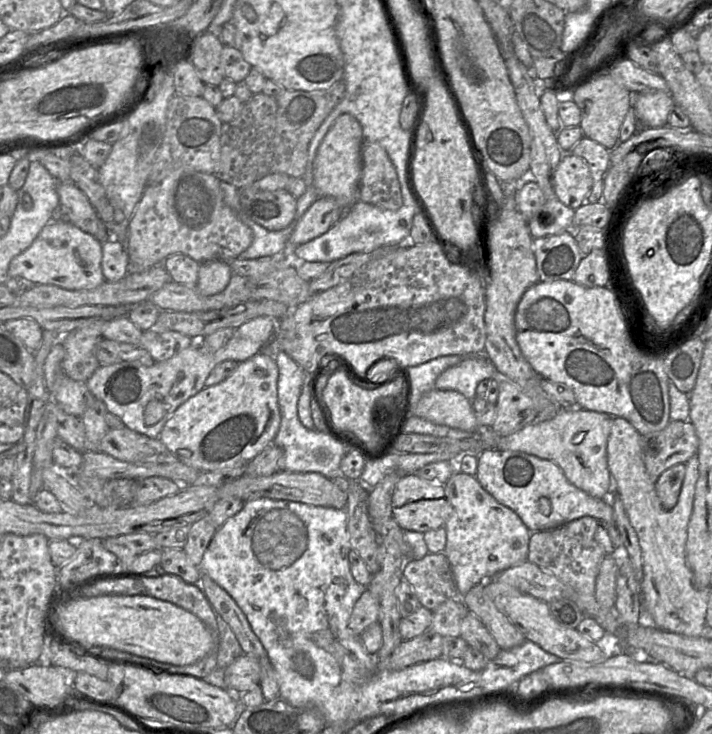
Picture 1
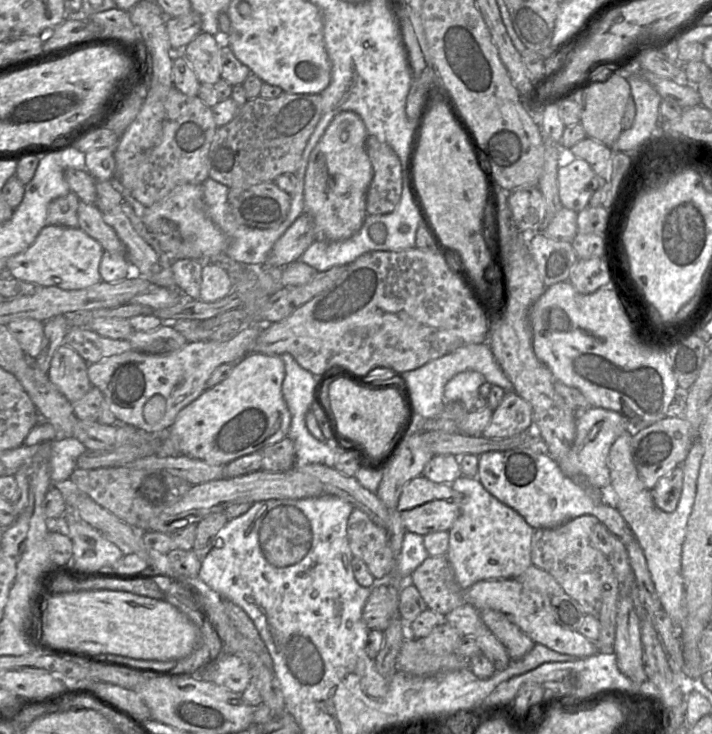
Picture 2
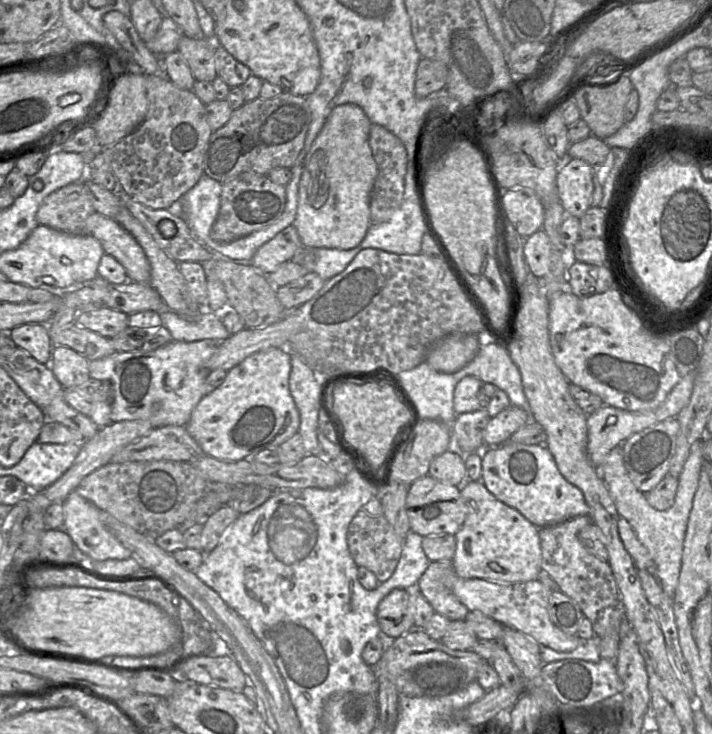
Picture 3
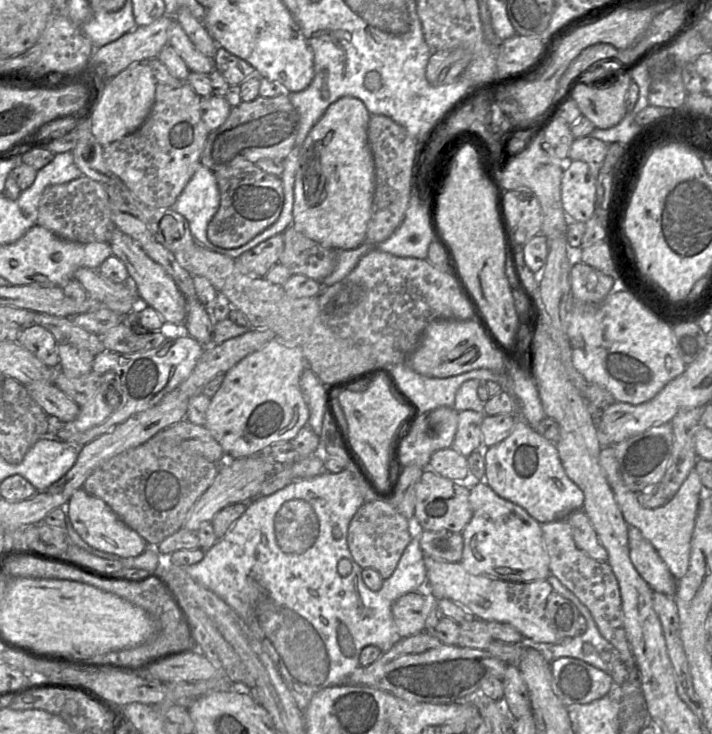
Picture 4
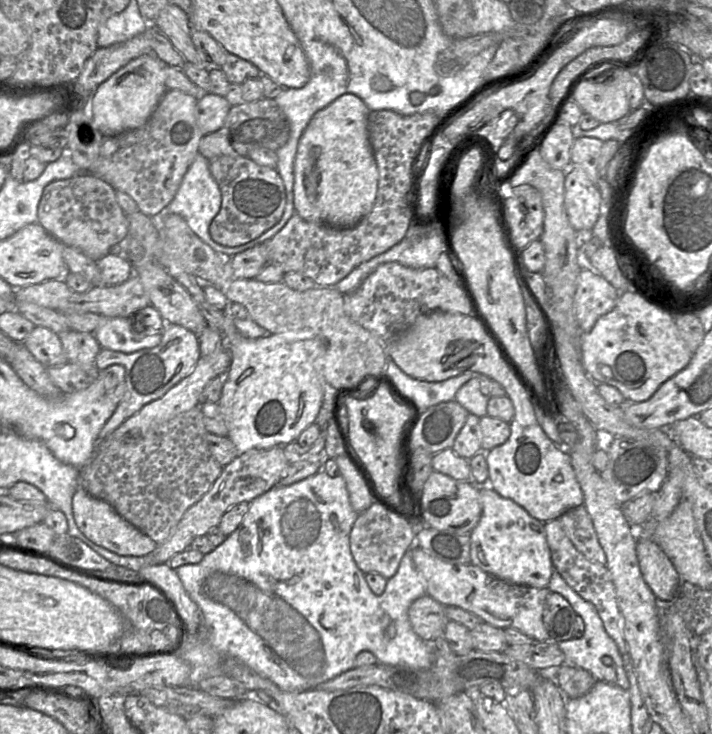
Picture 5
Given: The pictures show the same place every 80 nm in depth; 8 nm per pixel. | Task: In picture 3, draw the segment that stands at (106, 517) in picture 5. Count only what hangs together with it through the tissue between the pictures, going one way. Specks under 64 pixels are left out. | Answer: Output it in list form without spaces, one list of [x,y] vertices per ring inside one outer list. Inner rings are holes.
[[[73,491],[63,503],[64,532],[74,546],[94,561],[124,560],[132,552],[105,527],[100,520],[100,509]]]

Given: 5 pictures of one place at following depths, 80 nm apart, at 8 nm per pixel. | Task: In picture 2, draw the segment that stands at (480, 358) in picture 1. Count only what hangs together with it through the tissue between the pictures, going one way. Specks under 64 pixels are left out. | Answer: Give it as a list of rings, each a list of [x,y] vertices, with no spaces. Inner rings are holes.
[[[464,371],[450,379],[444,388],[446,402],[459,402],[466,411],[474,410],[479,387],[486,382],[485,377],[476,371]]]

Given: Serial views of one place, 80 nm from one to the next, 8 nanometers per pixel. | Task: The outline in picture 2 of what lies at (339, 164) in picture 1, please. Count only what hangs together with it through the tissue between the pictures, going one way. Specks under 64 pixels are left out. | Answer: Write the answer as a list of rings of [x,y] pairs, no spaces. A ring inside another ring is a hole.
[[[342,111],[333,118],[310,153],[304,177],[304,213],[309,214],[314,221],[315,241],[346,240],[362,227],[368,215],[366,195],[373,178],[373,168],[366,150],[367,137],[368,132],[360,116],[352,111]]]

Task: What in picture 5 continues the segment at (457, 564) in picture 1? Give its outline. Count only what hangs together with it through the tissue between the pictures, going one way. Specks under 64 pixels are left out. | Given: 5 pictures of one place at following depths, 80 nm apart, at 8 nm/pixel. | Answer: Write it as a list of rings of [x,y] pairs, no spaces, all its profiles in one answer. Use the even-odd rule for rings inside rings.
[[[479,487],[479,493],[482,515],[470,533],[470,564],[516,585],[548,587],[554,568],[545,523],[532,517],[513,500],[502,497],[494,489]]]

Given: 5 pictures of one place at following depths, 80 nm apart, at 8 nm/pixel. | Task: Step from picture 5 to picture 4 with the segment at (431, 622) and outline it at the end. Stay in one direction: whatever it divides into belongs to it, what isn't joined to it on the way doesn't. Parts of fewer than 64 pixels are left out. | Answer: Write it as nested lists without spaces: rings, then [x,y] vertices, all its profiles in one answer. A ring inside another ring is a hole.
[[[422,592],[407,593],[393,603],[392,615],[401,638],[425,631],[424,603]]]

